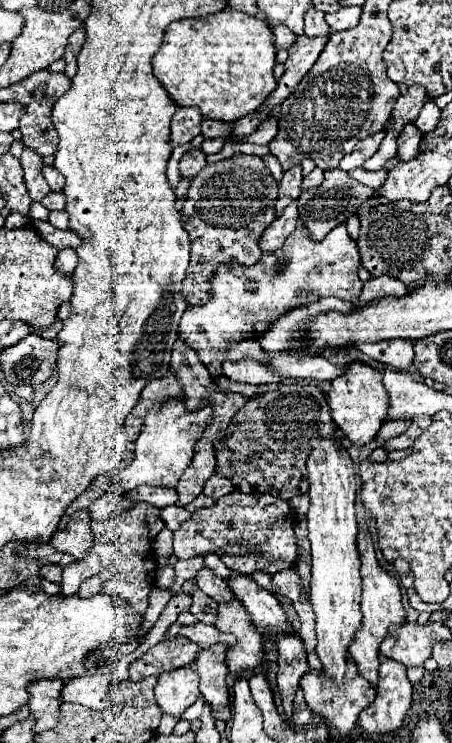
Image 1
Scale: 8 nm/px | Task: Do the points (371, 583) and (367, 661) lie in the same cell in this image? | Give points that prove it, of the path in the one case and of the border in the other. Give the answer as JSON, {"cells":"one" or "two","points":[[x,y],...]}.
{"cells":"one","points":[[367,647]]}

